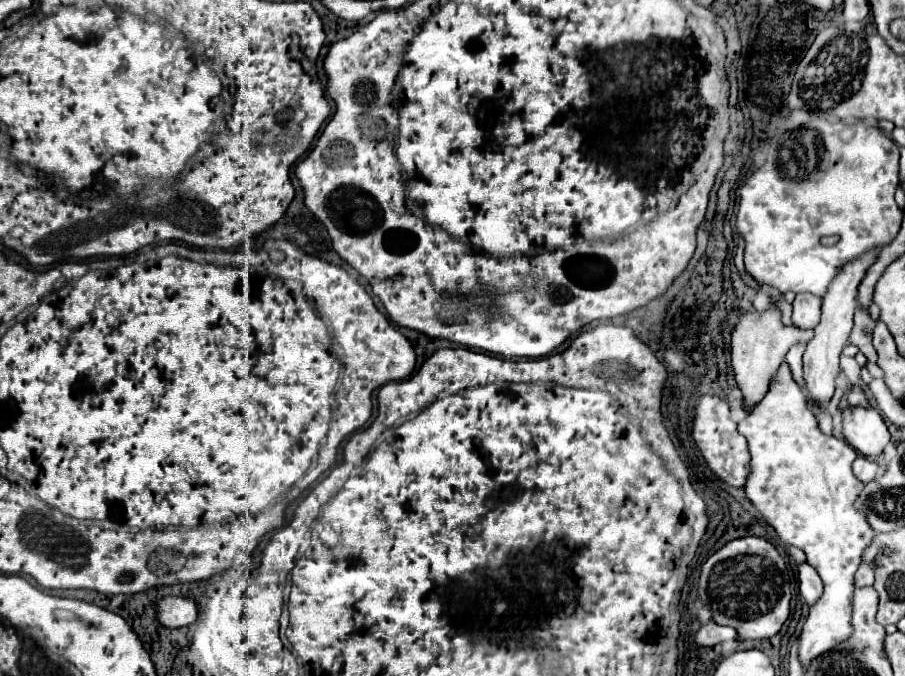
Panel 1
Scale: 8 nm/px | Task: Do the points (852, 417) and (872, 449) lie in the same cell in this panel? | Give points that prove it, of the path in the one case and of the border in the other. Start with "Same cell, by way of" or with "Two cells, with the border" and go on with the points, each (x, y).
Same cell, by way of (866, 431)

